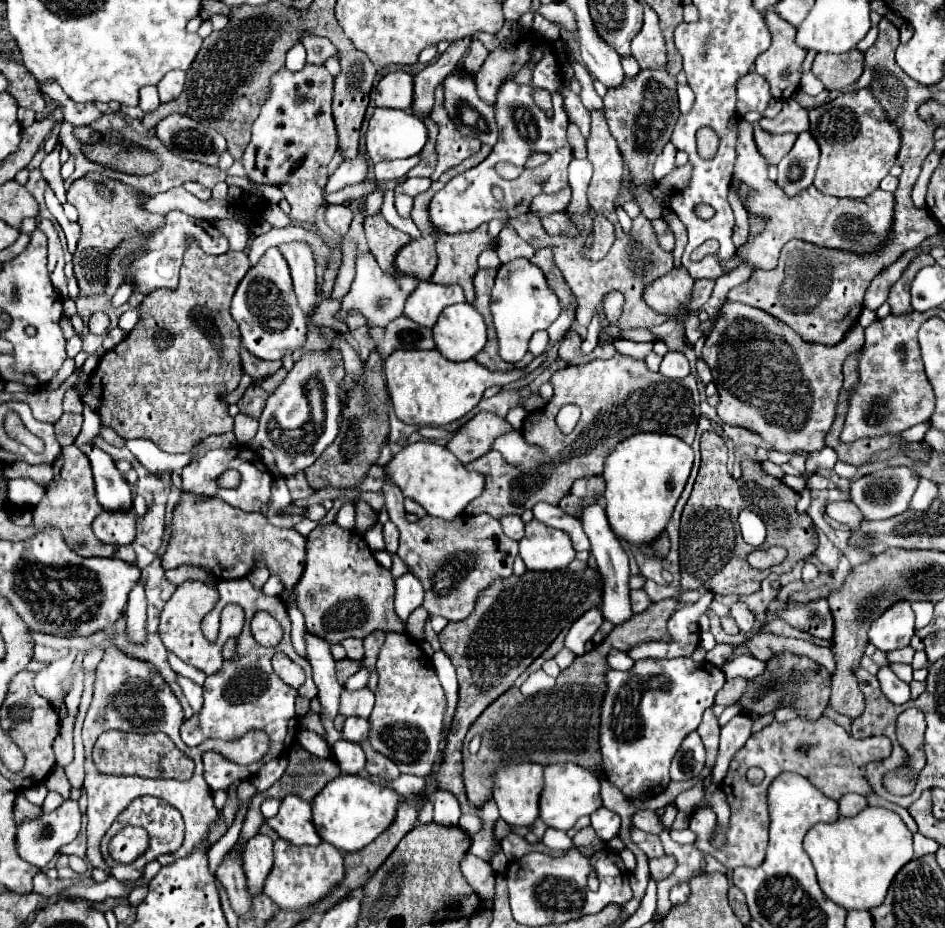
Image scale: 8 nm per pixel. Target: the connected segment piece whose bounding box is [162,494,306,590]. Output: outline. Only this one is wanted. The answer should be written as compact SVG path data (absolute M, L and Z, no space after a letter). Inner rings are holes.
M184 494L182 504L174 512L174 538L162 558L162 566L164 570L170 570L182 564L196 564L210 570L216 580L232 580L244 578L252 570L258 554L266 558L270 574L278 574L286 590L290 590L298 584L302 568L306 566L306 538L296 530L272 526L260 512L248 514L220 498L198 504L192 494Z

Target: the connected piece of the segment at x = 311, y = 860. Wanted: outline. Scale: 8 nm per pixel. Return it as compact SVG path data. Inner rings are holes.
M282 838L274 846L274 868L266 878L264 894L270 896L284 910L310 910L314 904L324 900L330 890L344 880L342 852L326 842L318 846L294 846Z

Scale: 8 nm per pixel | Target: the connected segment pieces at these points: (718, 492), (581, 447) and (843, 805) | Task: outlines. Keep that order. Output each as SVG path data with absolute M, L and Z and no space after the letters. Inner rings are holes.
M704 432L700 438L702 464L690 494L690 500L682 512L680 524L680 584L688 590L712 590L716 594L754 594L762 576L756 568L746 562L750 546L742 540L738 514L740 510L752 510L764 518L768 536L764 548L782 546L788 550L788 556L782 564L770 568L774 574L788 572L798 560L806 560L816 552L818 534L808 514L796 512L798 492L788 488L782 480L766 474L760 464L748 456L742 458L742 476L736 480L726 470L728 448L716 432Z
M616 354L610 360L594 360L588 364L558 370L550 380L554 386L554 398L548 406L530 412L522 424L524 440L544 450L544 462L538 468L532 468L528 476L520 468L510 466L494 450L484 454L482 458L468 462L468 470L486 474L486 490L466 508L466 514L476 516L486 512L500 520L508 514L520 516L526 508L534 508L534 504L538 502L558 506L558 502L570 494L574 480L602 476L606 456L614 450L618 442L636 432L666 432L682 438L686 444L694 442L698 420L702 414L696 378L692 374L684 380L670 380L662 374L650 372L644 360ZM566 404L576 404L582 412L576 428L570 434L564 434L556 424L556 414Z
M846 794L838 804L840 804L840 816L856 816L860 810L868 806L866 796L862 794Z

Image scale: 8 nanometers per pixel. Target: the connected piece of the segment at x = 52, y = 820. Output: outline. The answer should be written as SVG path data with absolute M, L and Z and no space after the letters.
M66 800L60 808L56 808L54 812L50 814L42 814L34 820L26 820L22 822L18 828L16 828L16 850L18 850L18 856L26 862L30 862L32 866L38 866L38 868L44 868L54 856L56 852L64 846L64 844L70 844L78 832L80 832L80 812L78 812L78 802L74 800Z

